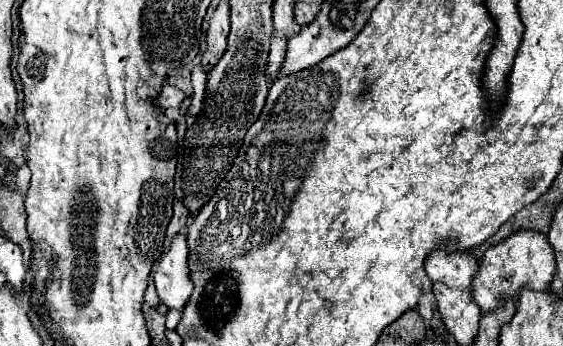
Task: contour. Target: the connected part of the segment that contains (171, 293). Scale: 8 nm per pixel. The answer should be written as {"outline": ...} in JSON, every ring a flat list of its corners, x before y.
{"outline":[[177,235,171,243,169,253,159,261,159,273,155,273,155,287,161,303,169,309,181,311,193,291,187,255,189,249,185,237]]}

